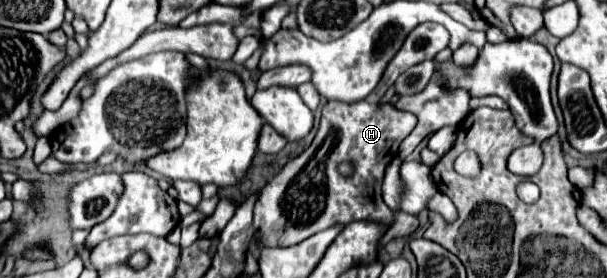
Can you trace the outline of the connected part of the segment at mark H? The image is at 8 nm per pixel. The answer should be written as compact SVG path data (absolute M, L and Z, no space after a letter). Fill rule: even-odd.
M421 23L417 25L409 37L405 39L401 51L389 63L385 71L385 79L381 79L381 87L369 95L369 99L363 99L361 103L327 103L323 107L323 121L319 125L319 131L313 139L313 143L295 159L291 159L275 177L273 181L259 193L259 199L253 209L253 229L255 229L255 239L261 241L265 247L291 247L301 243L303 239L335 225L335 223L351 223L357 219L371 219L371 221L381 221L385 225L391 225L393 221L393 211L383 203L381 199L381 181L385 175L385 167L397 157L397 147L399 143L413 131L417 125L417 117L413 113L401 111L389 103L381 103L385 91L395 83L395 79L407 71L411 65L417 65L425 59L433 59L439 51L443 51L449 43L449 31L439 25L439 23ZM341 163L353 163L353 173L343 175L339 171Z

